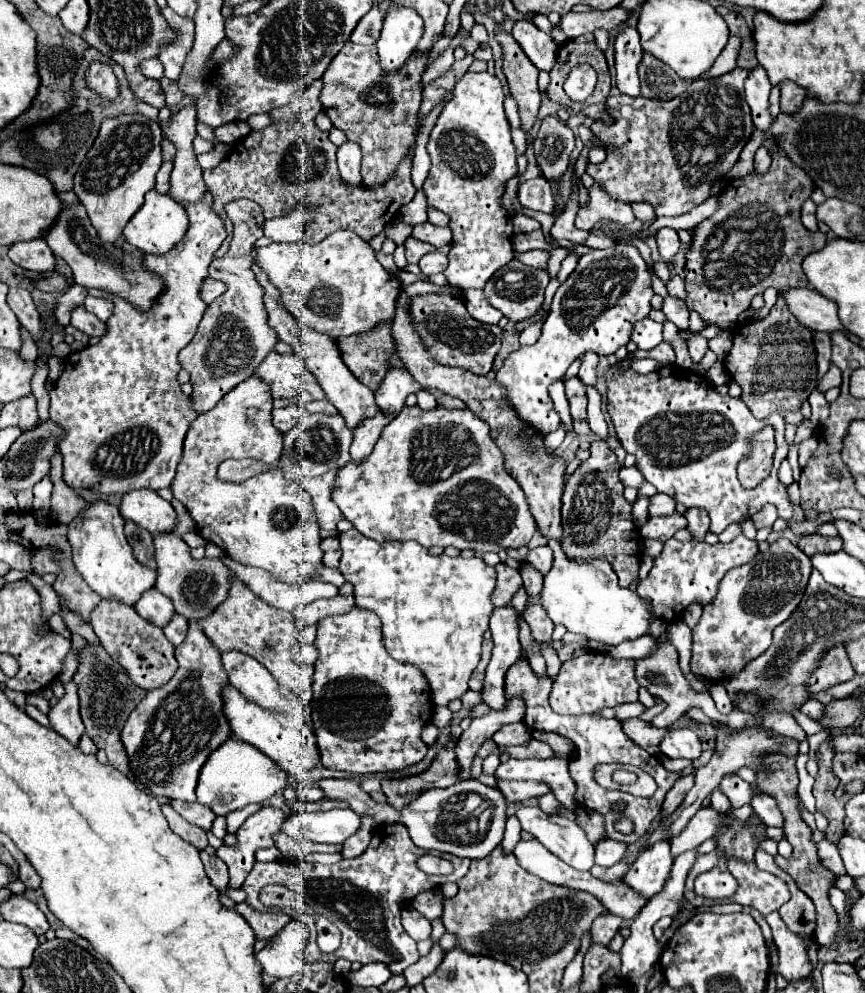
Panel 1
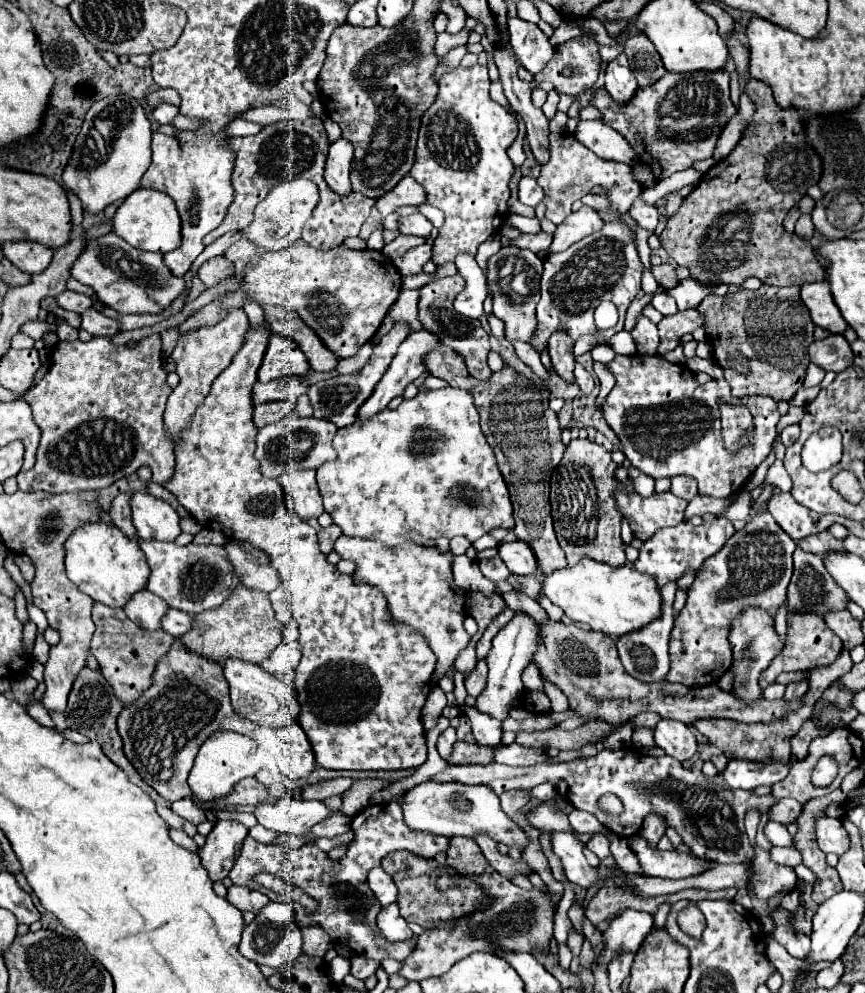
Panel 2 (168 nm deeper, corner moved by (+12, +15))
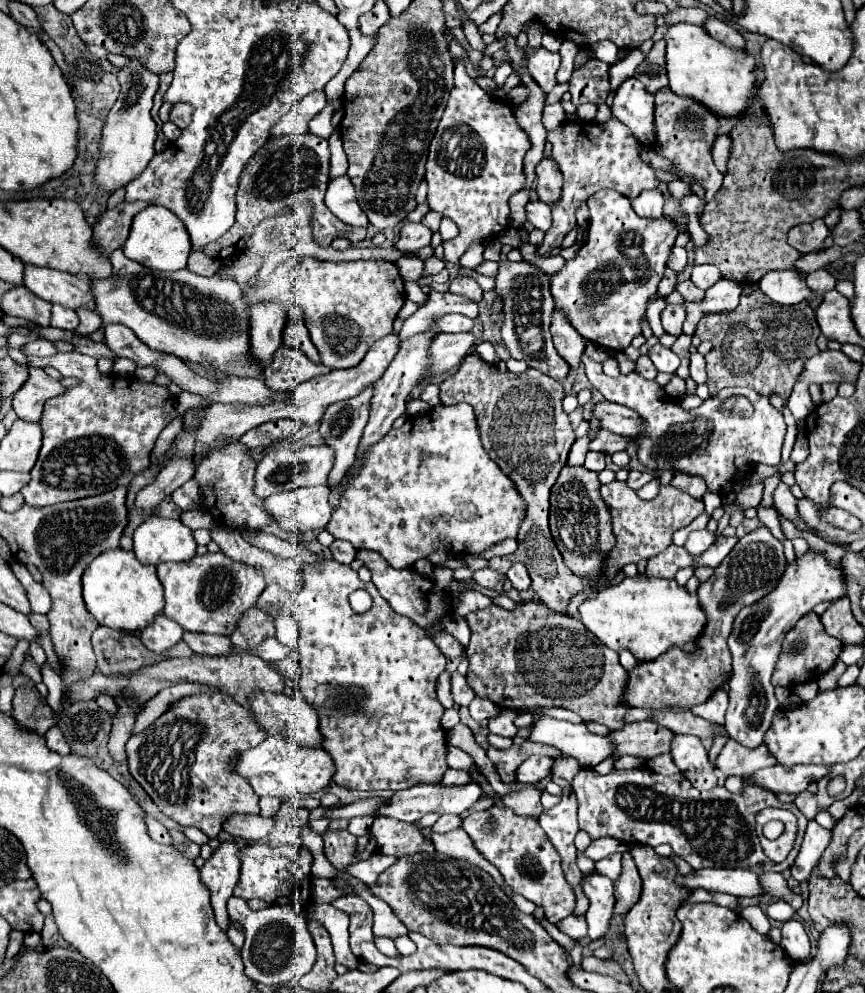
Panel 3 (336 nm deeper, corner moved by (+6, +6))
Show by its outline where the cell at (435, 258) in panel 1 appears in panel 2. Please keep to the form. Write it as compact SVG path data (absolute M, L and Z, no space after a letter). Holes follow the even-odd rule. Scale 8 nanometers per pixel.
M422 244L416 248L410 248L404 256L392 260L396 270L400 272L400 276L410 276L410 274L418 274L422 272L422 266L430 260L432 256L432 246L430 244Z

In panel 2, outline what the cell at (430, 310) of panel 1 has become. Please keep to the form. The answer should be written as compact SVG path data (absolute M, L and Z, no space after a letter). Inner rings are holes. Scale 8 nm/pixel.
M458 274L450 276L450 278L440 278L440 280L434 280L426 286L422 286L420 288L420 302L418 302L418 318L420 318L422 326L426 326L428 332L436 334L444 346L462 354L470 376L474 376L478 380L488 380L488 376L492 374L492 370L486 364L486 356L490 352L490 336L482 328L480 320L472 320L462 314L456 314L456 310L452 306L454 298L458 296L458 292L462 288L464 288L464 280Z

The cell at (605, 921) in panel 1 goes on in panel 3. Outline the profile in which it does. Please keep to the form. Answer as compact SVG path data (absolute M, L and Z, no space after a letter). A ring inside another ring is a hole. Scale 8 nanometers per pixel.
M622 853L622 875L618 881L614 881L616 915L628 913L632 905L640 899L640 891L642 891L642 879L638 875L634 859L630 853Z

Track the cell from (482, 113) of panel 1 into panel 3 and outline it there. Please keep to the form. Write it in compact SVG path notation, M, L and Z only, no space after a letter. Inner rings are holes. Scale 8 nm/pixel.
M462 61L456 65L454 83L444 117L430 143L424 179L428 183L430 209L450 217L460 229L456 239L442 243L444 259L458 263L472 243L484 237L496 237L508 229L508 199L526 189L524 155L532 147L532 141L518 125L512 105L490 97L478 87L466 75Z

